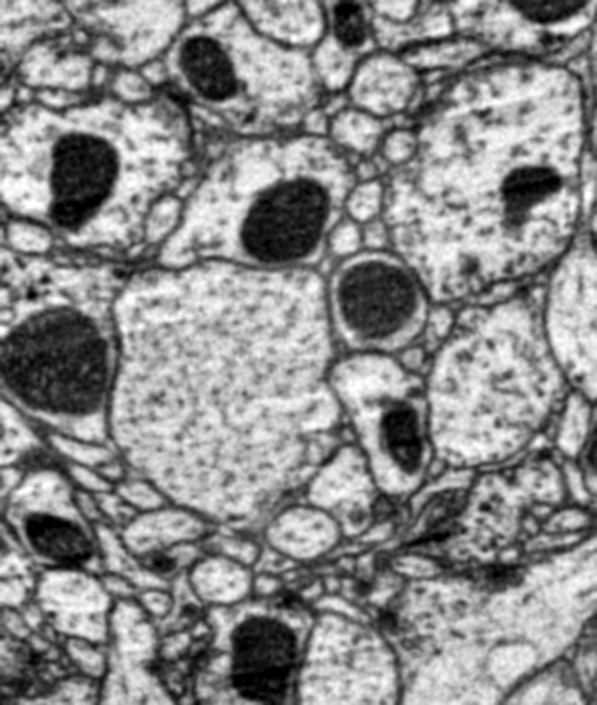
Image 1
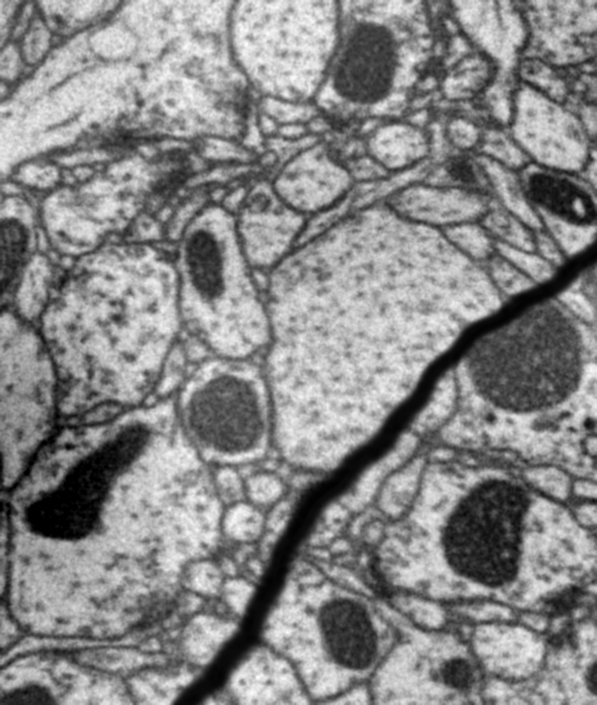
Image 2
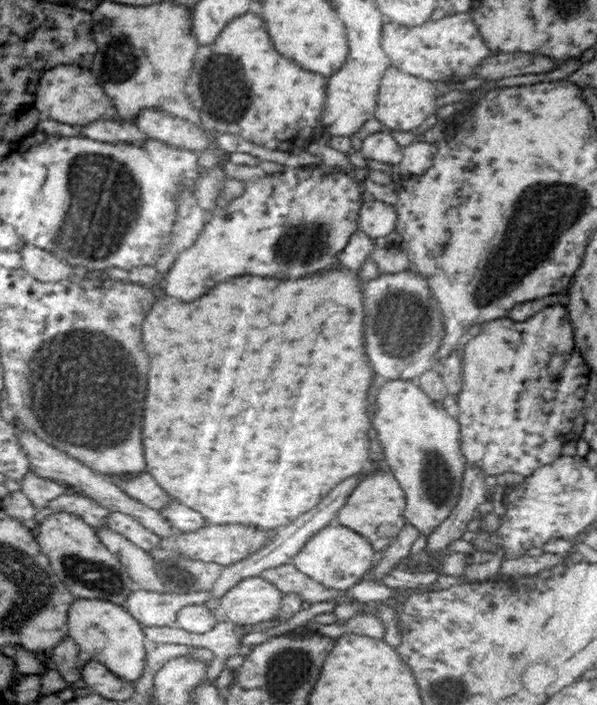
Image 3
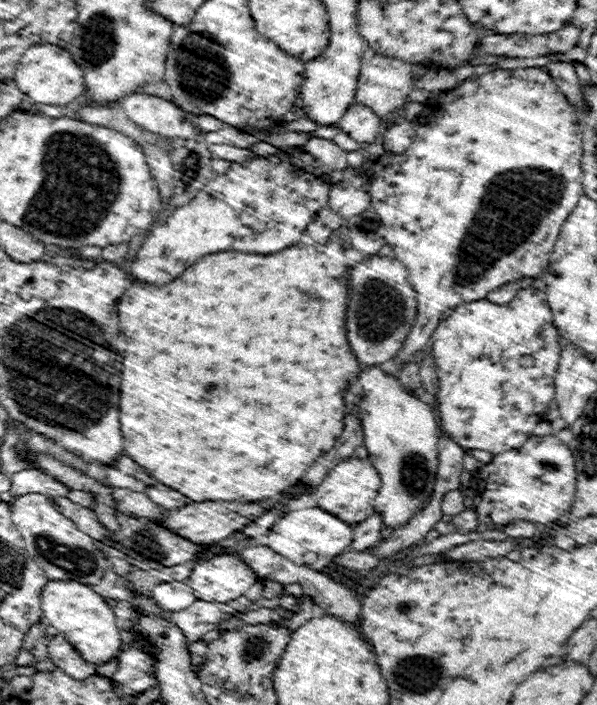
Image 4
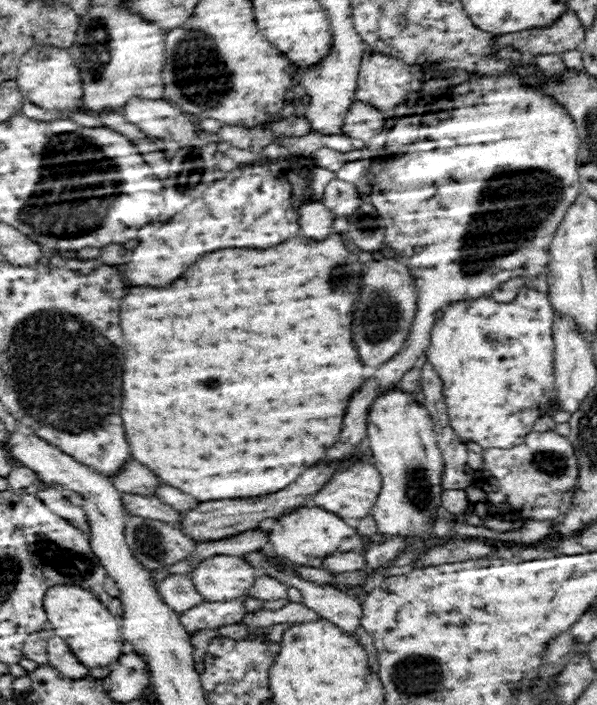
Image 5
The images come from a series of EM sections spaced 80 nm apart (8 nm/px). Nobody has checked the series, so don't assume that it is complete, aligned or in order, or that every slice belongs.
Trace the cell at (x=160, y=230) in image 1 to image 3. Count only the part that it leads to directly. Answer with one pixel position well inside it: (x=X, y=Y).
(x=192, y=220)

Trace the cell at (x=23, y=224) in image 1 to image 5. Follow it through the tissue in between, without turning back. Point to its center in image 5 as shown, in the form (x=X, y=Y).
(x=18, y=249)

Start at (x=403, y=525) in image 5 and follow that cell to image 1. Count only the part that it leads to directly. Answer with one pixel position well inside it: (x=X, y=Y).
(x=388, y=408)

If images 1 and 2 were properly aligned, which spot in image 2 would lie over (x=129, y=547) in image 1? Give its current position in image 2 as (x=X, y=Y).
(x=492, y=189)

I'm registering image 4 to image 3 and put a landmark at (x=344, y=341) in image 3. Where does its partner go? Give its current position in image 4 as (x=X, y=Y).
(x=319, y=322)

